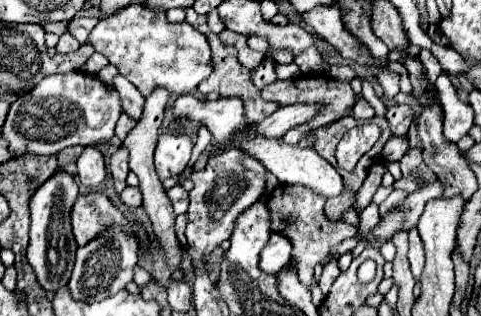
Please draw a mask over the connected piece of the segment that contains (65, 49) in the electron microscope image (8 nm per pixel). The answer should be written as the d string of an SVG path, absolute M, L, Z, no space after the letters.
M65 31L65 33L61 35L59 43L57 43L57 51L59 51L59 53L73 53L73 51L77 51L79 47L81 47L81 43L75 41L75 37L73 37L69 31Z

